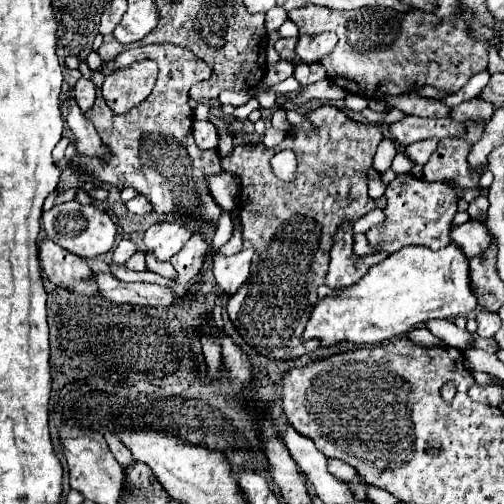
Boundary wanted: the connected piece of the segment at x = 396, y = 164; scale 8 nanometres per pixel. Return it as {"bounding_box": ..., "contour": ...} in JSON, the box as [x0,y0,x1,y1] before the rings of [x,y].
{"bounding_box":[391,150,414,174],"contour":[[[398,150],[398,154],[394,156],[394,162],[392,162],[391,169],[396,170],[398,174],[404,174],[404,172],[410,172],[412,166],[414,166],[414,162],[412,162],[402,150]]]}

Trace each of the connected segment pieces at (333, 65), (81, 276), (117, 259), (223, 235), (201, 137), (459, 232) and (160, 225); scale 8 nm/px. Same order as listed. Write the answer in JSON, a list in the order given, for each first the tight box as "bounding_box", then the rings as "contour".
[{"bounding_box":[288,4,490,100],"contour":[[[314,4],[290,10],[288,18],[298,26],[300,34],[306,36],[316,36],[326,30],[338,34],[336,48],[326,54],[320,64],[326,68],[328,80],[366,100],[410,94],[422,86],[448,90],[452,94],[458,92],[472,74],[486,70],[488,64],[490,48],[474,42],[466,34],[460,18],[438,18],[422,10],[402,14],[382,6],[336,12]]]},{"bounding_box":[38,240,100,298],"contour":[[[50,240],[38,244],[38,260],[42,276],[48,278],[52,284],[72,290],[80,296],[100,298],[98,290],[94,290],[94,282],[90,282],[92,270],[88,268],[86,260],[78,258],[76,254],[70,254],[68,250],[62,250]]]},{"bounding_box":[112,238,138,264],"contour":[[[124,238],[120,244],[118,244],[118,248],[114,250],[114,254],[112,254],[112,262],[114,264],[124,264],[132,254],[136,254],[138,252],[138,244],[136,242],[132,242],[132,240],[128,240],[128,238]]]},{"bounding_box":[212,211,233,250],"contour":[[[222,211],[216,232],[212,238],[212,245],[216,250],[219,250],[232,236],[233,226],[230,213],[228,211]]]},{"bounding_box":[192,122,218,150],"contour":[[[194,122],[192,126],[192,134],[194,134],[194,140],[196,144],[202,148],[202,150],[216,150],[218,146],[218,134],[216,134],[216,126],[212,122]]]},{"bounding_box":[450,220,490,258],"contour":[[[468,220],[466,224],[452,228],[450,236],[454,242],[458,242],[458,246],[462,246],[468,258],[474,258],[474,256],[482,258],[490,246],[490,234],[486,226],[476,220]]]},{"bounding_box":[144,222,192,260],"contour":[[[156,222],[144,232],[144,246],[146,250],[154,250],[158,260],[170,260],[188,240],[192,232],[182,226],[180,222]]]}]

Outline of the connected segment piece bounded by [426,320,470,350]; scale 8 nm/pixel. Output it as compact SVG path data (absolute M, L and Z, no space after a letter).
M428 322L426 328L430 328L440 340L446 342L446 346L458 348L458 350L466 350L466 344L470 344L468 338L468 330L462 330L458 326L454 326L452 322Z

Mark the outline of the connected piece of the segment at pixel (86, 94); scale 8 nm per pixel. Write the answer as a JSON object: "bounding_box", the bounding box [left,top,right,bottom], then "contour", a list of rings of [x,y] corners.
{"bounding_box":[74,78,96,114],"contour":[[[80,78],[76,82],[76,88],[74,88],[74,98],[82,110],[82,114],[94,104],[94,98],[96,98],[96,90],[94,90],[94,84],[92,80],[86,80],[86,78]]]}

